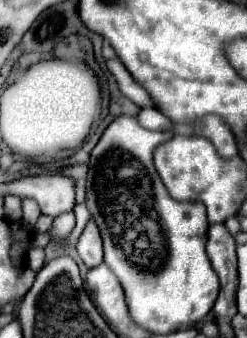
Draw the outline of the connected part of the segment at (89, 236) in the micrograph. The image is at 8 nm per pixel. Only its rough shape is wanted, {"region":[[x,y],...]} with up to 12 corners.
{"region":[[93,220],[77,242],[87,268],[103,262],[103,242]]}

